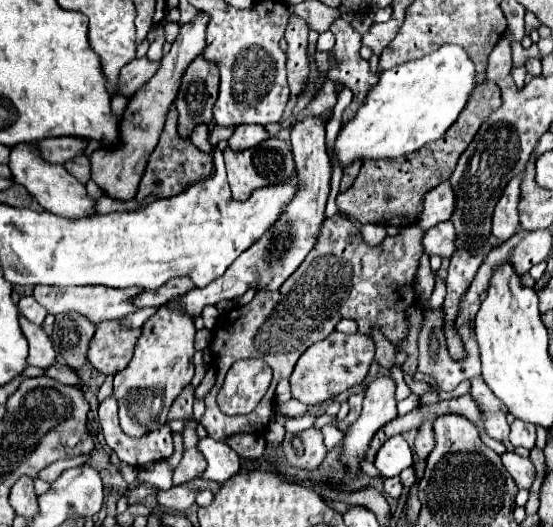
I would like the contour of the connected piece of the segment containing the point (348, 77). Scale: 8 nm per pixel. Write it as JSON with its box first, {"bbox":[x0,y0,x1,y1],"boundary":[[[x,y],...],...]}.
{"bbox":[327,18,379,124],"boundary":[[[337,18],[337,22],[331,24],[331,32],[337,38],[337,44],[333,48],[337,64],[331,68],[327,76],[331,80],[343,82],[355,94],[353,102],[343,112],[343,120],[341,120],[343,124],[347,122],[347,118],[351,118],[351,114],[355,114],[355,110],[359,108],[359,102],[363,102],[363,98],[367,96],[367,90],[371,90],[371,86],[379,82],[379,76],[371,74],[367,68],[367,62],[359,56],[361,34],[355,32],[347,20]]]}

